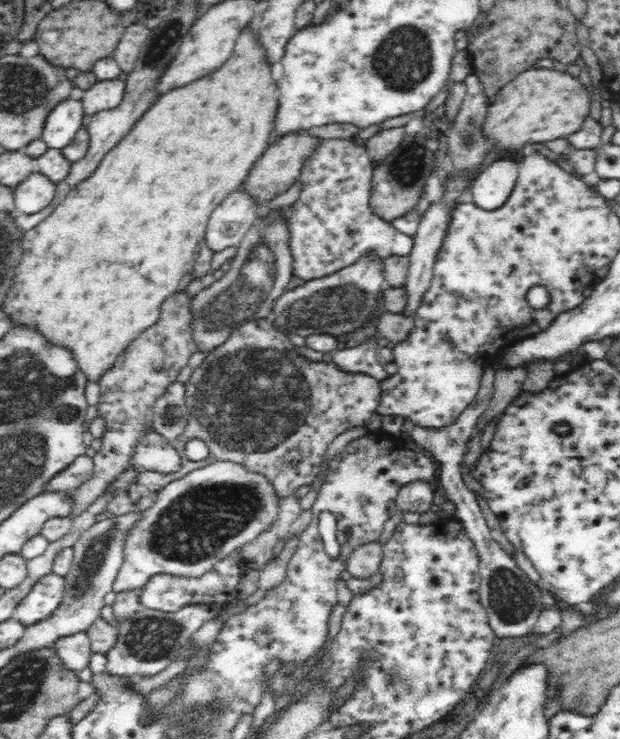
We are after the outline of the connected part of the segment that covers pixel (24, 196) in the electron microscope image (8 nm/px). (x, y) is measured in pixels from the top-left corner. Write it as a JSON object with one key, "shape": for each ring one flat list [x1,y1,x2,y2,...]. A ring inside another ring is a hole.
{"shape":[[39,172,30,173,14,189,16,208,24,214,34,214,52,204,56,196,56,184,46,175]]}

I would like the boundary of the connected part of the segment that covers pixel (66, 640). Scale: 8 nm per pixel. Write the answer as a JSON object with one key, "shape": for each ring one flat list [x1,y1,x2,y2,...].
{"shape":[[86,631,60,636,53,645,56,648,56,653,60,655,60,659,64,661,66,668,80,672,89,665,93,652]]}

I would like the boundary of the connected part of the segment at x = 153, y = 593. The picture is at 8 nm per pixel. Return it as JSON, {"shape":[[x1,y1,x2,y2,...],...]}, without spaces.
{"shape":[[238,549,221,563,215,564,214,568,201,578,186,579,166,574,154,577,142,588,140,602,144,607,156,608,162,612,174,612,186,604,233,603,237,599,236,588,245,568,243,560,239,557]]}

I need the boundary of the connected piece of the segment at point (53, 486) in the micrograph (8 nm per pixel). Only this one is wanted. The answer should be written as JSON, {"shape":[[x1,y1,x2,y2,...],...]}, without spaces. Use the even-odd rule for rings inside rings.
{"shape":[[78,456,74,463,69,466,48,484,46,492,74,492,92,473,93,459,90,456]]}

